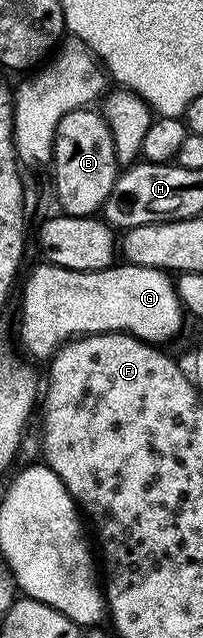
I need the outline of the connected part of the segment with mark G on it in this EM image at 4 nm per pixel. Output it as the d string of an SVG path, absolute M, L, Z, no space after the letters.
M40 262L25 278L24 293L20 296L20 344L30 355L47 361L69 340L77 336L96 336L100 332L123 332L140 340L161 342L183 326L184 316L186 309L176 293L176 281L161 268L116 262L110 268L79 272Z

